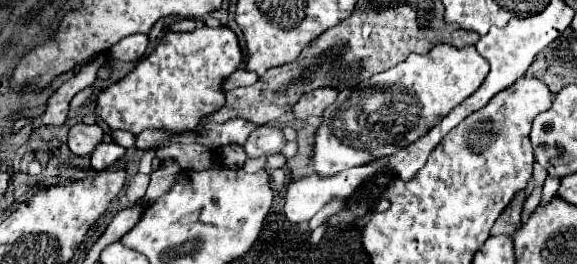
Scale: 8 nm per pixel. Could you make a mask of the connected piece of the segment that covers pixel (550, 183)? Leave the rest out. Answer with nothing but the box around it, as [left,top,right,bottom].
[542,176,558,206]

